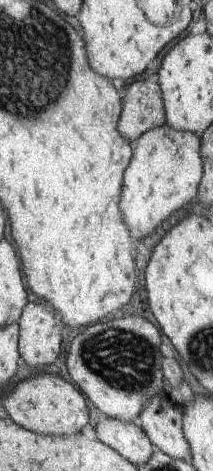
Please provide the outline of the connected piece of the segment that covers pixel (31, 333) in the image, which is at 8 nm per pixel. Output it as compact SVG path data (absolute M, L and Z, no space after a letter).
M30 302L19 319L21 325L21 354L30 367L52 369L62 349L58 315L52 308Z

